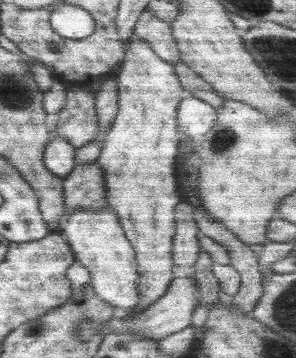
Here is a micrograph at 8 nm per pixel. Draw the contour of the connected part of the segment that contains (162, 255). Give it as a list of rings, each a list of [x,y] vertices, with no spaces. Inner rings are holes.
[[[134,33],[124,49],[124,58],[117,76],[118,112],[111,129],[107,132],[100,156],[96,163],[105,173],[106,206],[113,209],[120,220],[125,238],[135,252],[139,272],[138,290],[143,297],[137,308],[126,313],[137,314],[146,311],[169,287],[173,279],[173,237],[176,231],[175,207],[181,202],[177,193],[178,183],[174,167],[179,154],[180,137],[177,131],[176,111],[179,102],[186,96],[185,89],[173,71],[173,63],[165,63],[144,39]]]

